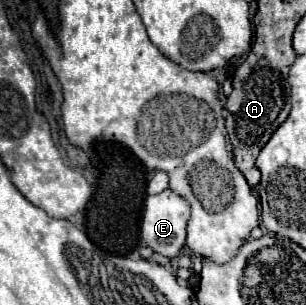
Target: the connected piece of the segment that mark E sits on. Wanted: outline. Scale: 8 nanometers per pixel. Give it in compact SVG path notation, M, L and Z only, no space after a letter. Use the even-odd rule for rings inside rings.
M165 189L149 195L141 221L141 239L165 257L177 257L185 245L185 227L189 221L189 201Z

